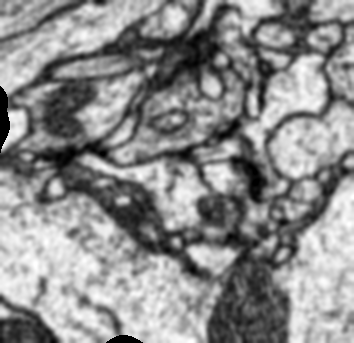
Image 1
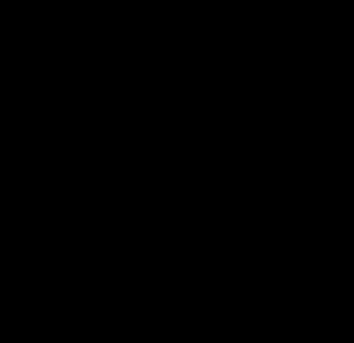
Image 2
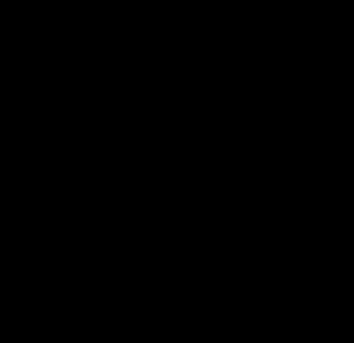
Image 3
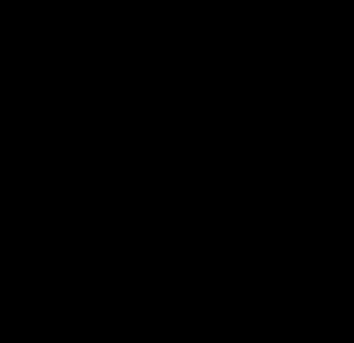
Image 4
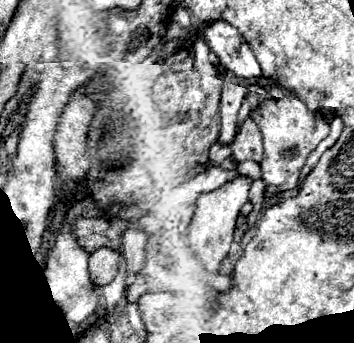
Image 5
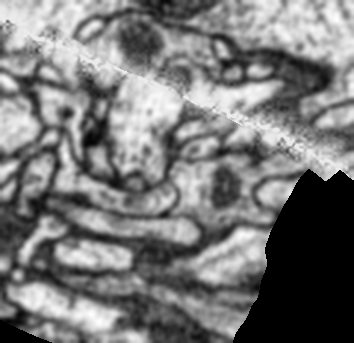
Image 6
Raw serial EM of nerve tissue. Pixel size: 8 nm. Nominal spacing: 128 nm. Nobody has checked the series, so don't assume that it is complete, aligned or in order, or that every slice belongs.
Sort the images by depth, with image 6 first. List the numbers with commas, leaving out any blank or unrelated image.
6, 1, 5

